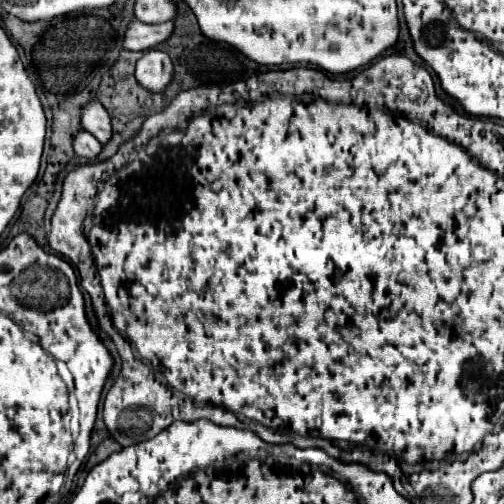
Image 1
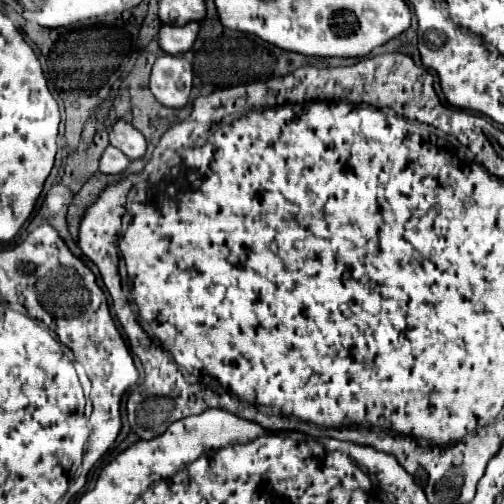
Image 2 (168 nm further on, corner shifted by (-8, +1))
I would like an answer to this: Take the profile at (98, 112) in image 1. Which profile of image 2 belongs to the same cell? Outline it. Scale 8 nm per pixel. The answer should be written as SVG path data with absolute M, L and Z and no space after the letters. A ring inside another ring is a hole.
M118 118L112 124L108 138L110 138L110 144L116 146L118 150L122 150L128 158L140 158L146 152L144 136L132 124L128 124L126 120Z

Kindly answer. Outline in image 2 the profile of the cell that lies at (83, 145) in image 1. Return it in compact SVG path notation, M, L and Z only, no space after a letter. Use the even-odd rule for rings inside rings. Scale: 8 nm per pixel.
M108 146L100 156L100 172L104 172L104 174L124 172L126 166L128 166L128 158L114 146Z

